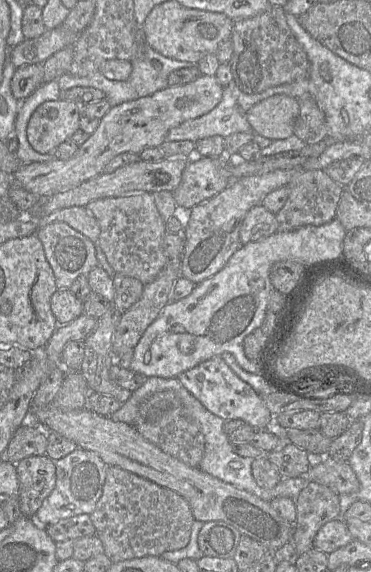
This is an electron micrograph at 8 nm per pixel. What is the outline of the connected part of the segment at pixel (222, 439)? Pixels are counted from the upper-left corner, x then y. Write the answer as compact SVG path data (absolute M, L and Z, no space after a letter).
M148 377L141 387L132 392L130 399L127 402L122 403L121 408L109 417L114 421L133 425L141 403L154 393L167 390L172 391L178 397L185 411L185 416L191 418L204 435L205 451L198 466L203 472L208 473L225 483L231 484L238 489L245 490L266 502L271 502L273 499L280 497L288 497L295 500L310 482L308 476L299 476L290 479L282 479L272 489L264 489L258 486L252 475L252 463L254 459L239 456L232 450L232 443L224 432L225 420L206 409L206 407L197 400L177 378Z

